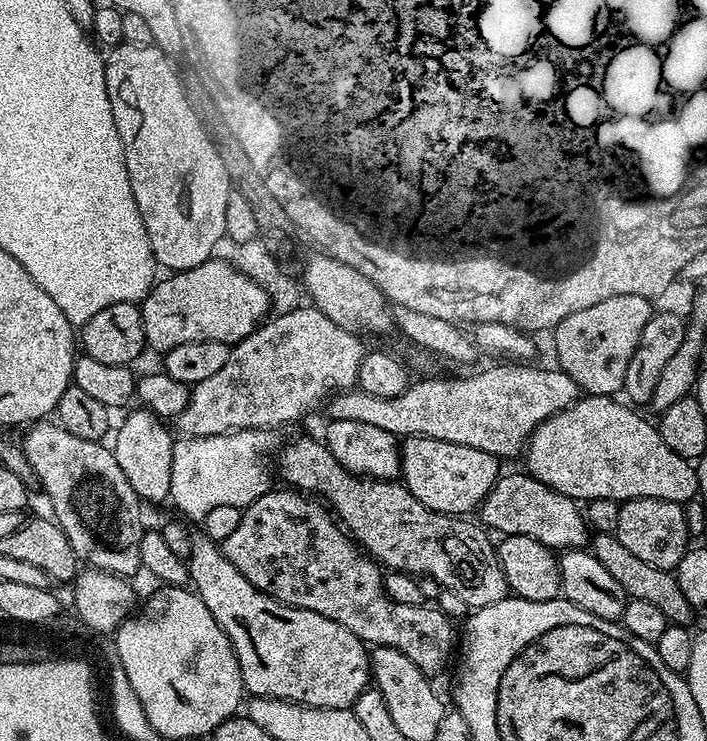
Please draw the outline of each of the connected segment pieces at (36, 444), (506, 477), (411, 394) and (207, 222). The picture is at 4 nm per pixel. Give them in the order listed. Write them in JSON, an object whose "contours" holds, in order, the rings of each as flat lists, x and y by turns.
{"contours":[[[48,418,31,425,25,432,28,433,22,441,24,456,34,470,35,483,41,484,48,495,56,525,70,538,77,561,125,578,139,573,140,539,146,531,140,517,142,501,126,474,122,474,122,466,118,466,111,447,78,438,78,434,70,434,70,430]],[[524,470,521,472,505,471,501,475,488,497,480,505,478,520,485,529,491,530,493,533,500,532,501,537,525,536,526,538,534,538,553,550,584,548,590,540,590,525,581,505,577,501,571,500,566,494,546,486,541,480,535,480,531,474]],[[496,362,493,368,488,368,485,372,476,372,473,376,456,376,453,380,424,380,428,378,420,378,416,384,409,383,408,389,402,394,398,394,394,398,377,398,374,394,366,394,359,390,349,390,347,392,337,392,335,396,327,401,326,414,328,420,341,420,342,422,367,422,370,426,379,426,381,430,386,430,390,434,394,434,398,438,407,438,410,436,429,436,430,438,438,438,442,442,454,442,462,446,474,446,474,450,486,450,486,454,494,454,498,458,504,456,516,456,525,451,529,440,532,439,532,431,542,422,546,422,548,418,554,414,558,414,564,408,569,408,571,404,576,403,581,395,581,390,574,382,574,378,570,378,565,372,560,371,559,367,552,368,531,368,533,365,528,362]],[[150,43,146,46,134,46,133,44,117,44,107,53,104,61,104,73,106,74,106,90,110,98,110,106,114,110,114,126,118,126,118,134,122,138,124,157,126,158,126,174,130,174,130,190,134,190,134,202,138,202,138,214,142,214,142,226,146,226,146,238,150,238,150,250,154,254,157,265,169,273,185,272,191,268,202,266,202,262,213,259,216,243,225,239,226,230,226,202,234,190,234,181,227,176,226,166,219,158,215,142,209,136,201,117,196,116,194,109,188,105,184,97,184,88,180,85,180,76,176,73,173,61,161,48]]]}

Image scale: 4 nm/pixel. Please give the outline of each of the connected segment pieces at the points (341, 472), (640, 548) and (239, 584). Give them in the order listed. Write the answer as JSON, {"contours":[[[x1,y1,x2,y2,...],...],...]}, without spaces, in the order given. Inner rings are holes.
{"contours":[[[304,436,301,440,292,440,285,448,283,445,279,449,280,476,285,480,281,481,289,489,311,494,323,501,334,513,335,519,339,521,344,531,373,560,393,572,406,572,417,578,429,576,436,579,444,590,458,594,472,610,490,606,494,602,502,602,509,596,510,589,506,574,500,565,497,545,494,540,492,544,493,537,475,519,447,516,430,510,424,505,423,500,414,498,414,494,410,494,410,490,396,480,374,480,355,476,353,472,340,465,334,454,330,454,327,444,316,440]],[[662,498,623,501,620,505,615,536,618,542,622,542,622,546,626,546,626,550,631,550,637,558,642,558,642,562,650,562,650,566,669,570,674,570,680,565,684,553,690,547,684,505,666,502]],[[203,534,193,535,192,553,188,555,188,579,191,587,197,596,202,598,202,602,206,602,206,610,210,610,210,614,214,614,214,622,218,622,218,626,222,626,222,630,226,634,226,638,230,638,234,654,238,658,238,666,242,670,242,682,244,683,245,693,249,697,269,696,272,700,288,700,291,704,304,704,307,708,346,708,351,709,353,702,358,698,358,694,362,694,364,689,370,684,370,652,364,641,358,639,353,632,346,630,346,626,338,626,338,622,334,622,330,618,322,618,322,614,314,614,314,610,302,610,301,608,291,608,289,604,278,602,274,598,270,598,262,590,258,590,250,582,246,582,246,578,242,578,242,574,238,574,238,570,234,570,234,566,230,562,230,558,226,558,222,551,221,545,217,541]]]}

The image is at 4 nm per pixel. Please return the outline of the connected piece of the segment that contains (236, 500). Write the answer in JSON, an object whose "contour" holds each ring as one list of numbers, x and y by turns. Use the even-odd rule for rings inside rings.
{"contour":[[247,428,241,432,227,432,217,436,190,436,180,438,172,445,174,462,170,466,170,504,173,504,181,517,189,521,203,522,210,510,217,506,234,506,241,510,253,504,266,490,264,471,268,468,268,456,277,451,277,433,267,428]]}

